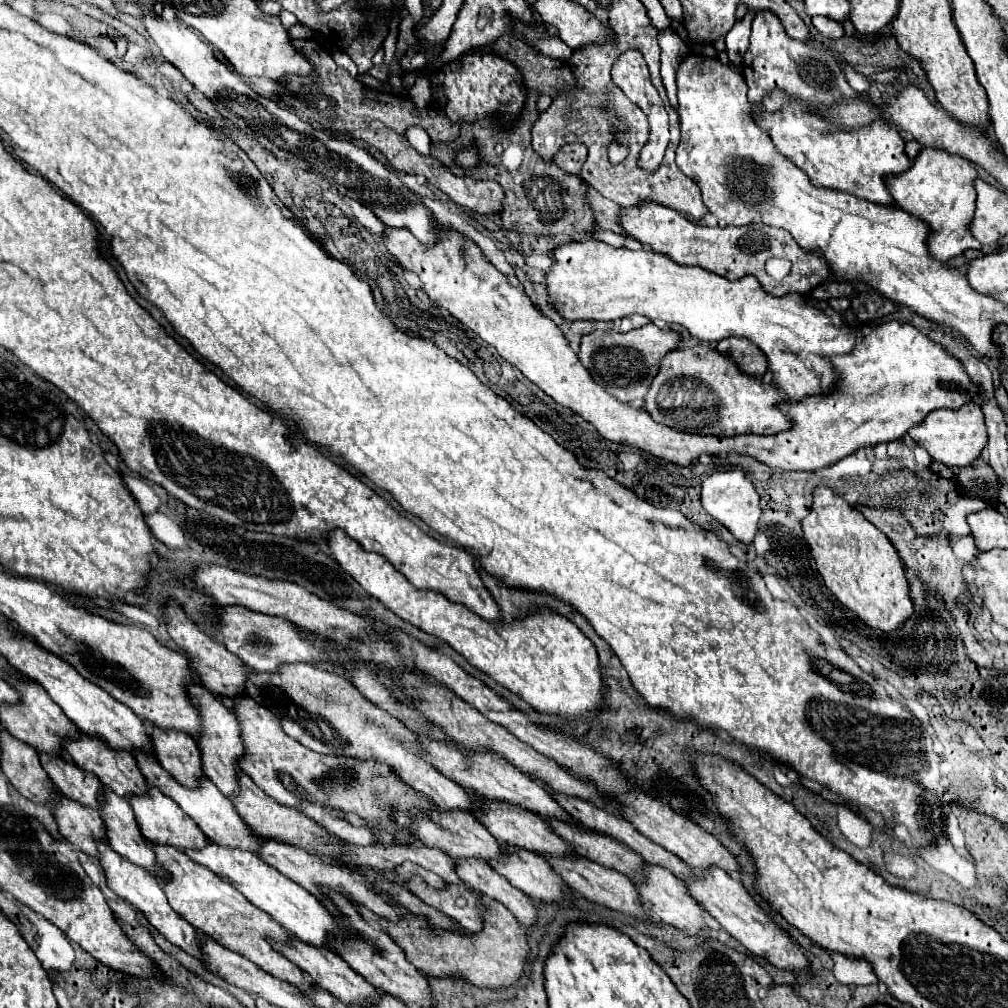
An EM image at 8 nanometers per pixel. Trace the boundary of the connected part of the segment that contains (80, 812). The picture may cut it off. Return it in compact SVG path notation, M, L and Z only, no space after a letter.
M67 797L53 809L61 835L89 857L99 857L97 845L107 841L107 827L95 809L77 805Z

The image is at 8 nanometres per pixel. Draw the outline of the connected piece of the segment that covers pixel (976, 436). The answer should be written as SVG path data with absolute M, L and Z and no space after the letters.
M973 401L965 403L959 409L937 409L931 411L919 425L909 429L911 439L925 447L927 453L939 461L945 463L947 467L967 467L971 461L975 461L981 455L981 449L987 443L987 429L983 423L983 413L981 407Z

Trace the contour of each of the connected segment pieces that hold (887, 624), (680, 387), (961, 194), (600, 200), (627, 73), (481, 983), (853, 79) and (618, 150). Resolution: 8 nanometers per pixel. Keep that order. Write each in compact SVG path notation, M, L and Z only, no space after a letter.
M817 487L809 515L803 519L803 533L827 589L869 627L883 633L901 629L913 615L909 583L903 561L889 541L871 521L853 505L831 493L829 487Z
M697 345L669 351L661 359L643 409L649 411L657 423L689 433L717 437L743 433L773 435L791 427L791 421L777 409L781 401L781 391L775 383L763 385L761 379L743 375L725 355L707 345Z
M923 147L907 171L885 177L885 187L895 205L931 227L927 249L939 263L947 263L967 249L981 249L981 243L969 233L969 221L975 211L975 177L977 171L971 161L937 147Z
M587 185L587 201L595 211L597 223L601 229L609 229L609 231L623 231L621 229L621 217L623 217L623 207L619 207L617 203L605 199L601 193L597 193L593 187Z
M629 49L625 51L613 65L611 77L613 83L633 101L637 103L637 83L641 83L643 79L649 79L649 69L645 65L643 55L637 49Z
M483 895L481 899L483 899L483 903L489 907L489 911L487 911L487 917L485 917L485 929L483 929L481 933L477 933L477 935L459 935L459 933L445 933L445 931L433 935L433 933L429 933L429 931L425 929L425 921L423 921L423 919L409 917L403 909L401 909L403 919L401 919L399 923L387 923L387 921L379 919L377 915L373 915L373 913L367 911L367 909L359 909L359 911L363 911L363 919L365 919L365 921L375 921L375 923L379 923L379 925L389 933L389 937L405 951L407 961L411 961L417 969L425 971L427 975L439 977L439 979L445 979L445 977L447 977L447 979L461 979L461 981L471 983L471 985L481 987L481 989L507 989L507 987L515 985L515 983L523 977L525 961L527 961L529 953L531 953L529 943L527 943L527 931L519 925L519 921L513 917L513 913L511 913L509 909L505 909L499 901L491 901L491 899L485 897L485 895Z
M843 61L843 65L845 65L845 73L847 73L847 81L849 81L849 85L851 85L853 89L857 89L857 91L867 91L867 89L871 87L871 81L877 81L877 75L863 77L863 75L855 73L845 61Z
M613 139L613 141L609 143L607 153L609 153L609 161L611 161L613 165L617 165L617 163L621 163L621 159L625 159L625 157L627 157L629 147L627 147L627 145L623 145L623 143L619 143L617 139Z

